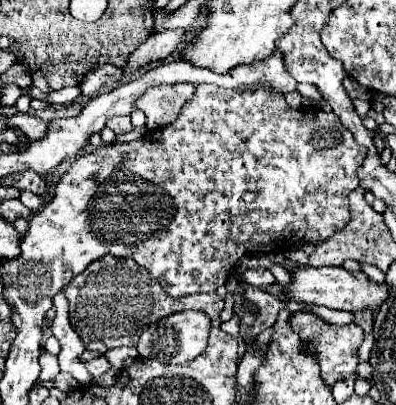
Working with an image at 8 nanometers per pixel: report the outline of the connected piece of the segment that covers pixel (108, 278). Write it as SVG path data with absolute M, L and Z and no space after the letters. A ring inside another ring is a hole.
M106 256L102 260L92 262L82 274L78 274L70 282L64 294L70 304L70 324L80 336L80 340L84 344L100 340L108 348L136 346L146 326L174 312L194 308L206 312L210 318L218 318L224 308L224 300L216 292L186 296L182 304L180 298L170 298L162 290L162 286L158 286L156 280L152 282L152 276L146 274L146 270L142 270L142 266L138 266L134 260L114 256Z

